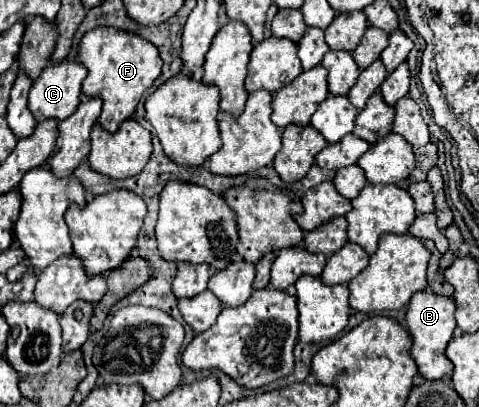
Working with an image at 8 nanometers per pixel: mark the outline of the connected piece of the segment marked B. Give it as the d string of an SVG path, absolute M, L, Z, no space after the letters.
M420 290L412 296L412 300L408 302L408 310L406 310L406 326L412 334L412 358L418 364L418 370L424 378L428 380L438 380L444 376L452 374L452 362L446 356L446 346L454 334L456 328L456 320L454 320L454 298L452 296L442 296L436 294L432 290Z

